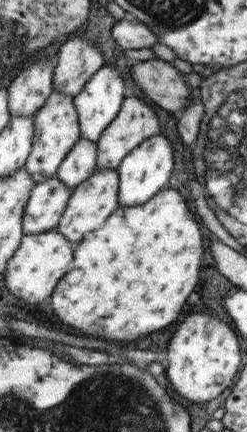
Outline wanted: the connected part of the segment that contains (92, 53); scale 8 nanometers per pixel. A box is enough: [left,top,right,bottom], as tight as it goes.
[54,33,104,97]

